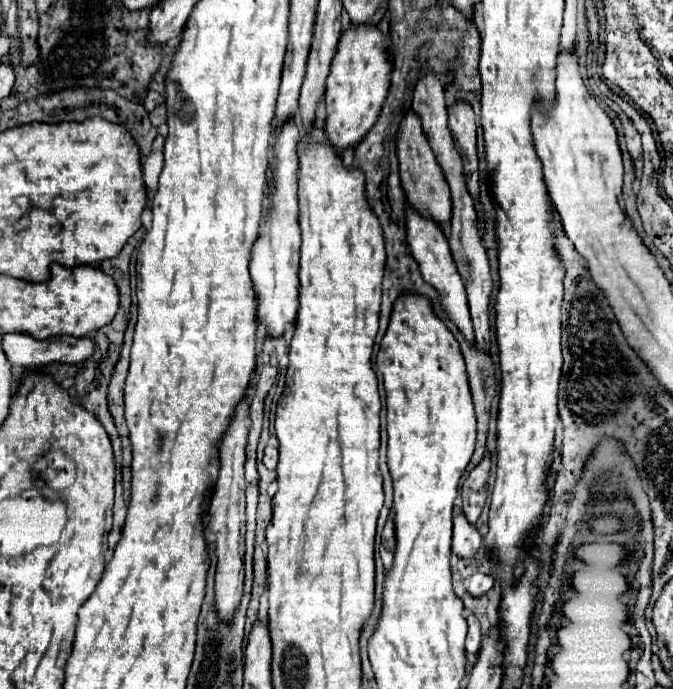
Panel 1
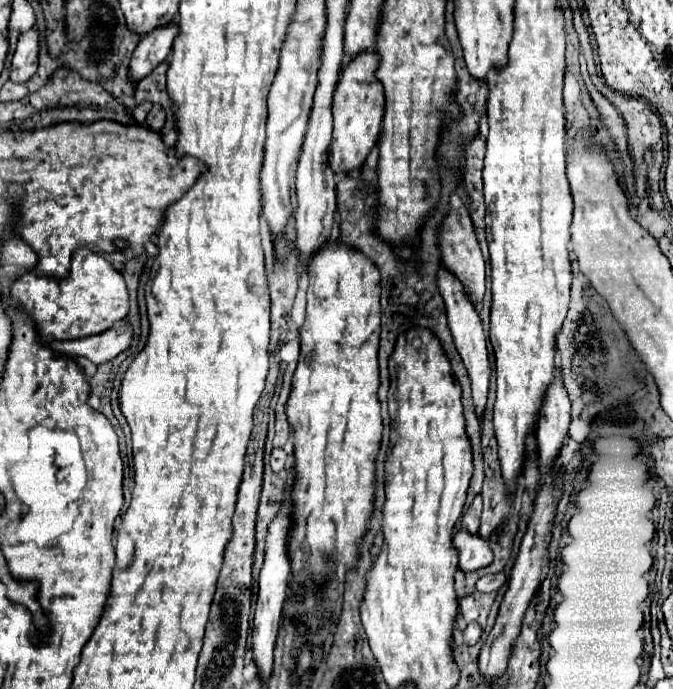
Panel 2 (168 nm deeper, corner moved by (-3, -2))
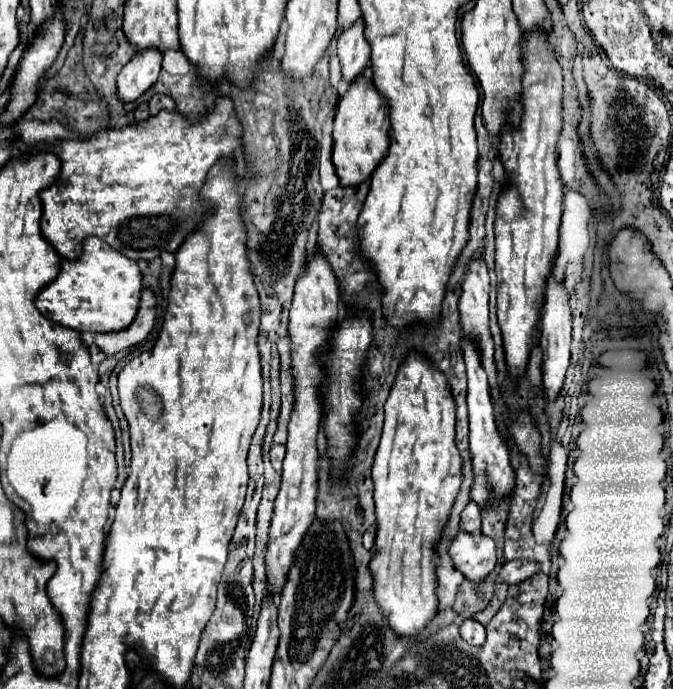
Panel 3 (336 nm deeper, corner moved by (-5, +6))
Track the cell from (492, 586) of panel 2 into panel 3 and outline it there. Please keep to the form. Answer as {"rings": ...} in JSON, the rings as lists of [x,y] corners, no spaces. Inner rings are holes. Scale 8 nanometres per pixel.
{"rings":[[[513,560],[513,562],[505,562],[499,570],[499,578],[505,584],[519,584],[521,580],[527,580],[527,576],[533,576],[539,570],[539,566],[535,562],[529,560]]]}

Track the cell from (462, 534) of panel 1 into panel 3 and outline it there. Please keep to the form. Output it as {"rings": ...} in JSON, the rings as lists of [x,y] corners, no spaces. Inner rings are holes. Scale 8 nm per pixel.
{"rings":[[[459,532],[449,546],[449,556],[457,570],[473,582],[481,582],[497,564],[497,548],[489,536]]]}

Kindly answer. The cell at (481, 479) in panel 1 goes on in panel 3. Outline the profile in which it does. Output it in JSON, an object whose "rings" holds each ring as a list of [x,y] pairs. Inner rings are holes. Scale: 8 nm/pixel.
{"rings":[[[469,502],[465,510],[461,512],[461,530],[465,532],[475,532],[481,528],[481,516],[479,516],[479,506],[475,502]]]}

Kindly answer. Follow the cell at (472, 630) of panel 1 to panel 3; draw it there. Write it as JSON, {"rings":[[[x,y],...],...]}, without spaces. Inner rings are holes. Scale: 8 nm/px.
{"rings":[[[465,620],[461,624],[461,638],[473,646],[481,646],[485,642],[485,626],[477,620]]]}

